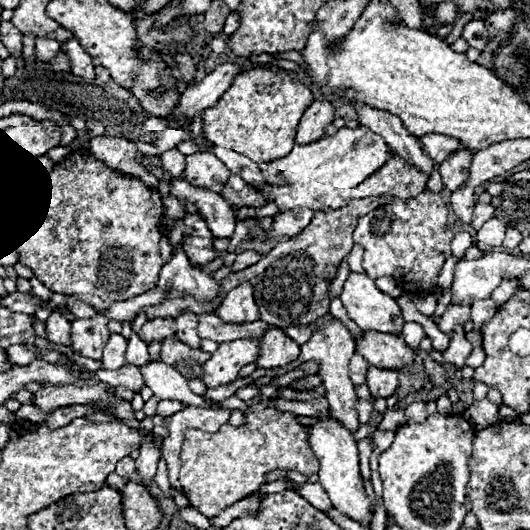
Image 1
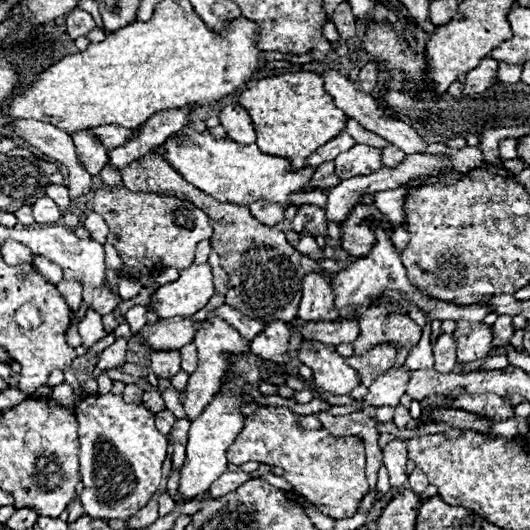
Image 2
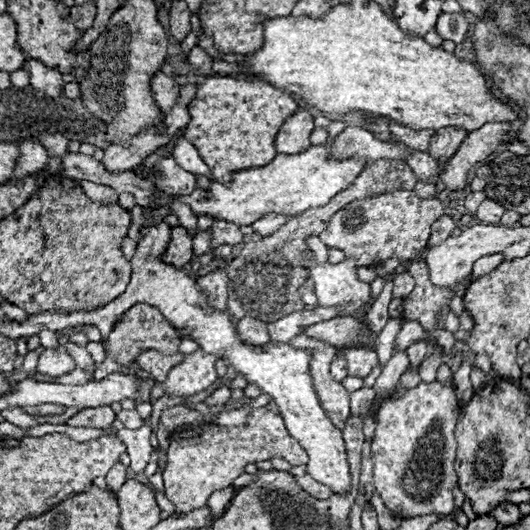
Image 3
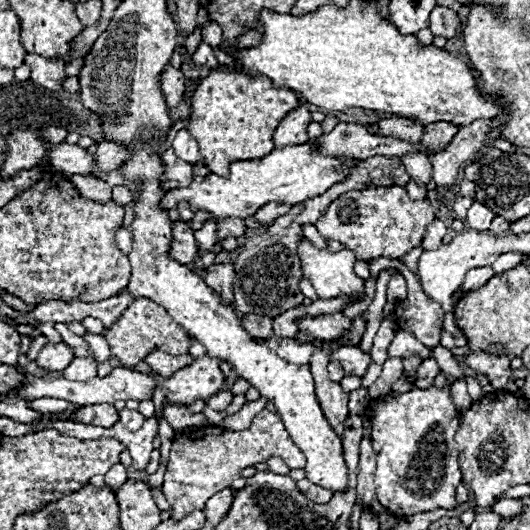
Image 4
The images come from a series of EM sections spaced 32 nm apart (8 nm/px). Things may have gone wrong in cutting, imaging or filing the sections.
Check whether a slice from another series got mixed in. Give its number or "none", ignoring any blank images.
none

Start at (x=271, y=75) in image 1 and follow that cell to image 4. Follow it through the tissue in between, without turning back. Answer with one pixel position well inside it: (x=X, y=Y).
(x=235, y=115)

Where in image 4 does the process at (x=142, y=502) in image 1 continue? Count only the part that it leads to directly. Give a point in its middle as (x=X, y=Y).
(x=139, y=514)

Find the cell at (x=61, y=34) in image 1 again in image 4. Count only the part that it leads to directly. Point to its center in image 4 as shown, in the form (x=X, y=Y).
(x=9, y=54)

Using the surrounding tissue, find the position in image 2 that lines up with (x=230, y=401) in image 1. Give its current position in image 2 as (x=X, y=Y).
(x=321, y=404)

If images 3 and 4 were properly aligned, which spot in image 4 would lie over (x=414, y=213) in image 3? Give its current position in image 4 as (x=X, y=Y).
(x=406, y=212)

